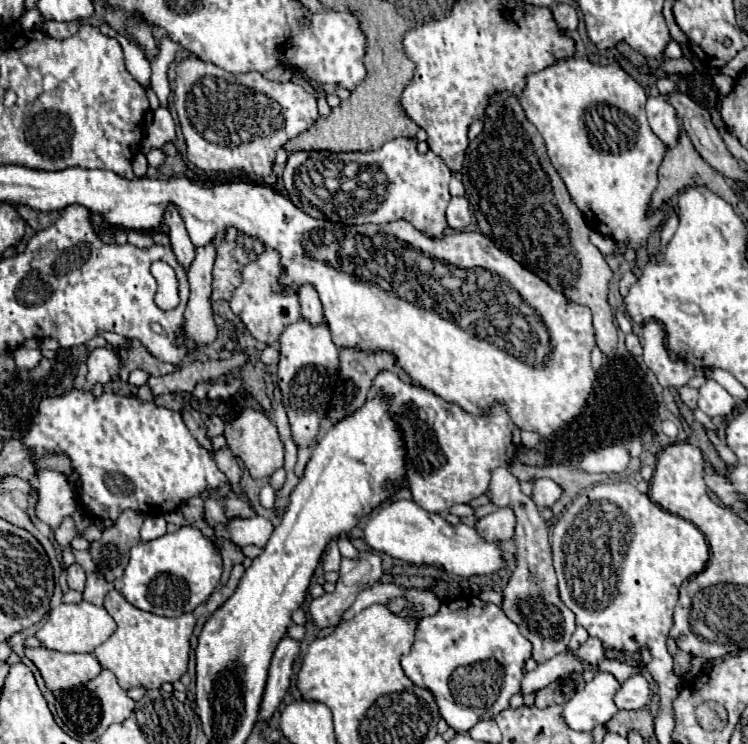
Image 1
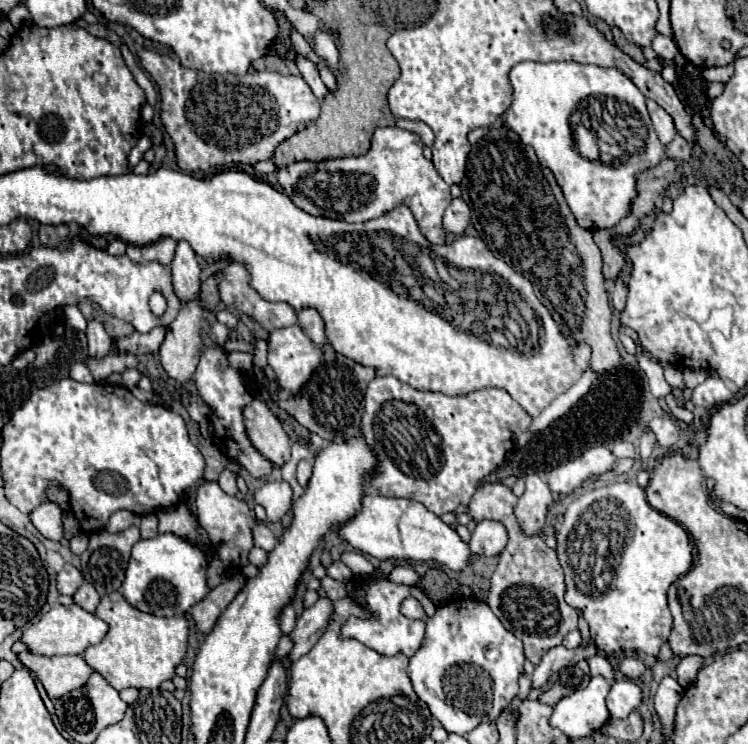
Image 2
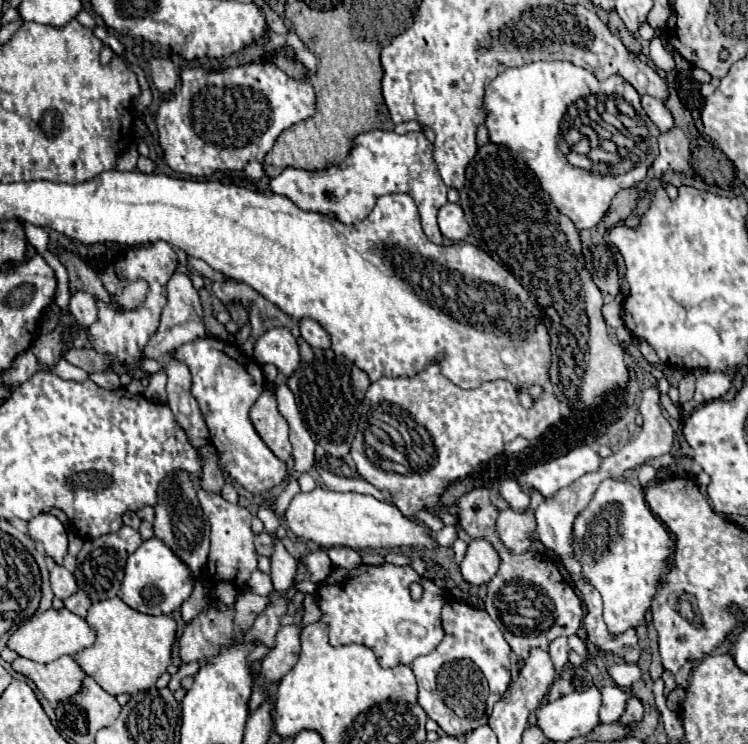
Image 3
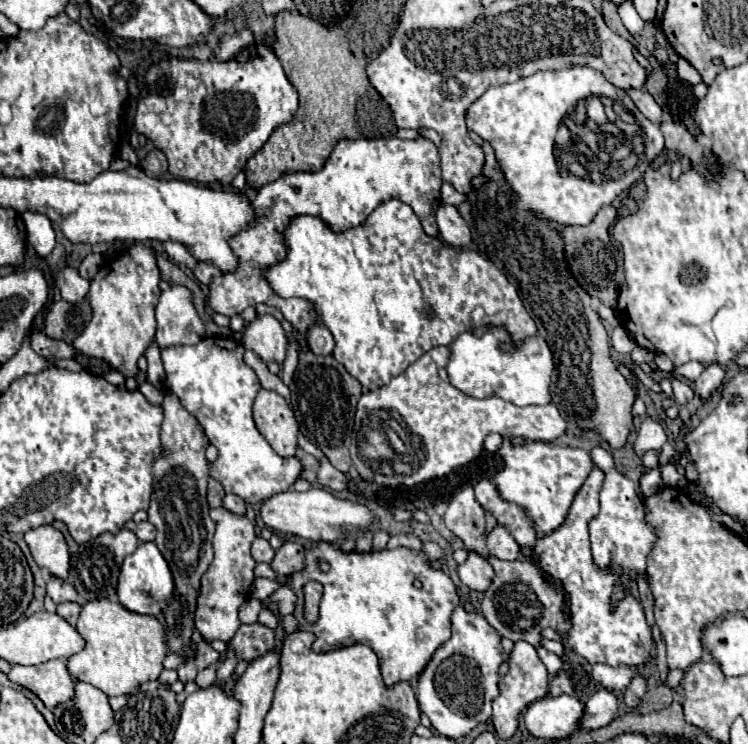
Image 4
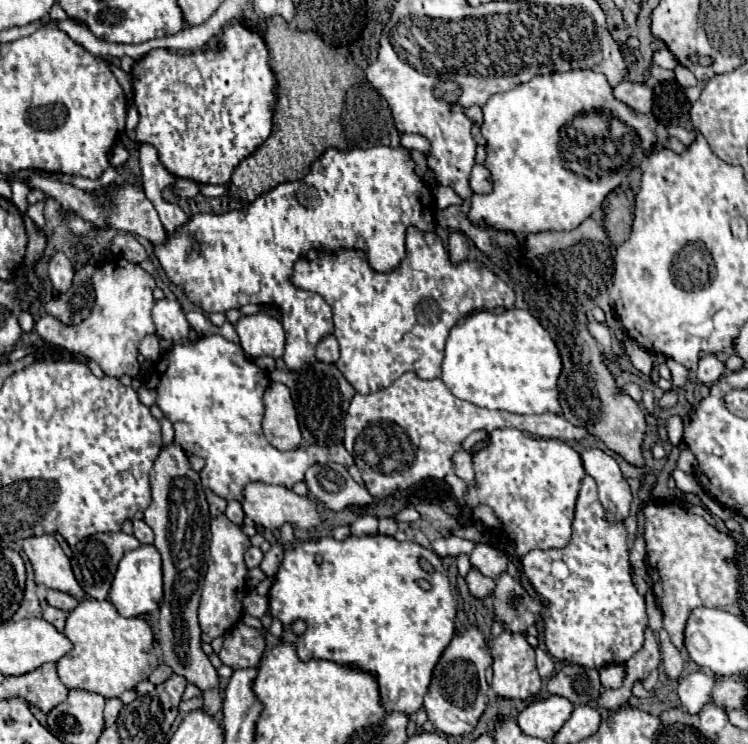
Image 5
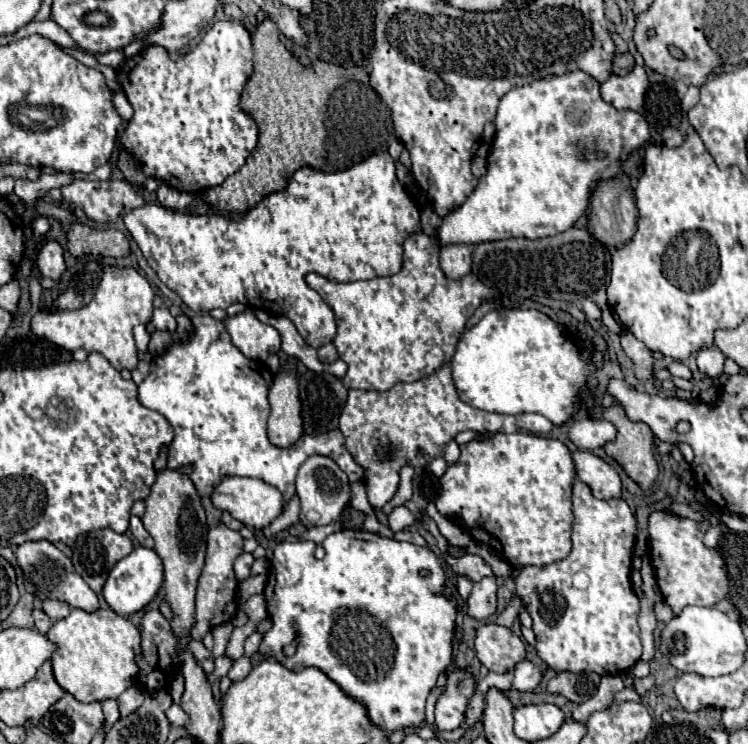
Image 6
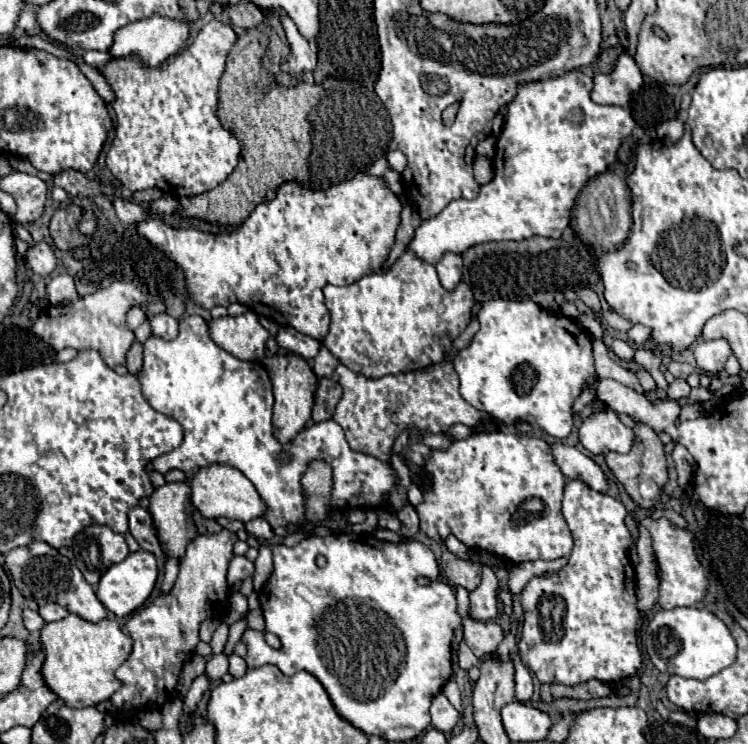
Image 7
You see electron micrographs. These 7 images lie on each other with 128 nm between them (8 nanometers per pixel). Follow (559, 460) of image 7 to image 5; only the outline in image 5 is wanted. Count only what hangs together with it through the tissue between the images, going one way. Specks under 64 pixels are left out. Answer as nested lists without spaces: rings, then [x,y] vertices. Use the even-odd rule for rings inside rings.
[[[588,448],[582,452],[582,462],[586,474],[590,474],[598,484],[600,502],[606,510],[608,522],[624,522],[630,514],[632,490],[616,460],[600,448]]]

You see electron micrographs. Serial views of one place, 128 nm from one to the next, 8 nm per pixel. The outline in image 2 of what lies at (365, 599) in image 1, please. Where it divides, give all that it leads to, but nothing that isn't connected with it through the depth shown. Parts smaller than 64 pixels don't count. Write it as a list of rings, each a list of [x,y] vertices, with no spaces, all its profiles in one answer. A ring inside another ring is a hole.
[[[396,566],[388,578],[394,582],[394,584],[406,584],[406,586],[416,586],[418,584],[418,574],[410,568],[410,566]]]

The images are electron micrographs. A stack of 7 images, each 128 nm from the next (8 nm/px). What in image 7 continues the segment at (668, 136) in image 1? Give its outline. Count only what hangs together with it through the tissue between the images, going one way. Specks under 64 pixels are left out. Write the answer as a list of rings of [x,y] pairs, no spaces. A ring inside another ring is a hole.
[[[622,54],[618,58],[616,68],[610,74],[596,74],[594,76],[594,90],[592,100],[596,104],[616,104],[628,106],[634,92],[642,88],[642,72],[636,66],[634,58]]]

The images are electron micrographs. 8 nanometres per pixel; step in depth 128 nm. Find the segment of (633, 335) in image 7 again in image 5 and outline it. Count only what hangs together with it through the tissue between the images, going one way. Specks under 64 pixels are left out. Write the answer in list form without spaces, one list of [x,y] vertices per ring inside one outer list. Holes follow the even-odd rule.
[[[626,338],[626,340],[624,340],[624,350],[626,350],[626,354],[630,356],[634,368],[638,368],[638,370],[640,370],[642,374],[646,374],[646,376],[651,373],[652,360],[650,360],[650,354],[648,354],[636,340]]]

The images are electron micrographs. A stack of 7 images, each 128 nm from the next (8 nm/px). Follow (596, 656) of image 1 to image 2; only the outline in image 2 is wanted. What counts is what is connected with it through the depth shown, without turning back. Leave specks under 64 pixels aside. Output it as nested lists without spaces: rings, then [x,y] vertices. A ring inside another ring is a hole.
[[[592,642],[584,644],[584,646],[576,646],[576,648],[564,648],[564,646],[556,646],[552,650],[548,650],[542,658],[542,662],[536,666],[534,674],[532,674],[532,686],[540,688],[548,682],[548,678],[552,674],[556,674],[560,668],[578,664],[580,660],[588,660],[596,654],[596,646]]]

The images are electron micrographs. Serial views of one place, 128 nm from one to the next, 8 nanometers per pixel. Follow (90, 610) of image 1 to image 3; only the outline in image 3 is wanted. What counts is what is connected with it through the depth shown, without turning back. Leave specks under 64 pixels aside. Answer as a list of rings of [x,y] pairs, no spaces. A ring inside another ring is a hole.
[[[50,608],[42,614],[34,614],[30,620],[26,620],[24,624],[18,626],[18,630],[10,636],[8,640],[8,648],[18,652],[24,658],[30,658],[34,662],[52,662],[64,654],[74,656],[80,650],[92,646],[96,640],[96,634],[92,632],[90,624],[86,622],[86,618],[80,618],[72,612],[68,612],[68,608]]]

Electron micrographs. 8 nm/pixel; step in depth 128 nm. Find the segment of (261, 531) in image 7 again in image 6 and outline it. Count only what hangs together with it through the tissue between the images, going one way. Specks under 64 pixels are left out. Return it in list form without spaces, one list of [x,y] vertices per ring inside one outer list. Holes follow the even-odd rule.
[[[294,494],[294,496],[292,496],[292,500],[288,502],[288,506],[286,506],[284,512],[268,527],[262,529],[264,535],[273,536],[280,532],[280,530],[290,528],[292,524],[296,524],[296,522],[298,522],[298,514],[300,514],[300,500],[298,500],[298,496]]]

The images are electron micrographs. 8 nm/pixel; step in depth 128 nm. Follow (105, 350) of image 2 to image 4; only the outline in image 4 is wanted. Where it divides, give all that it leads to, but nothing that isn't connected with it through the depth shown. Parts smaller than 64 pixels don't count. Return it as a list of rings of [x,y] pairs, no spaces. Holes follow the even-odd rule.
[[[62,268],[58,274],[58,288],[62,292],[62,298],[68,304],[80,304],[80,300],[86,298],[90,282],[84,280],[78,270],[74,268]]]

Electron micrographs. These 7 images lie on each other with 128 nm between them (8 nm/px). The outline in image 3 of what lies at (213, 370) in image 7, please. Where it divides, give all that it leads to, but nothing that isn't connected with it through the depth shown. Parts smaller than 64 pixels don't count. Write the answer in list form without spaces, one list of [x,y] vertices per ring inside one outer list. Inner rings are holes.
[[[210,336],[180,346],[174,352],[174,358],[186,362],[192,372],[192,396],[200,404],[210,430],[210,442],[216,446],[220,464],[228,470],[228,474],[252,494],[260,494],[280,484],[286,478],[288,468],[270,452],[248,418],[250,406],[266,388],[262,368],[236,346]]]

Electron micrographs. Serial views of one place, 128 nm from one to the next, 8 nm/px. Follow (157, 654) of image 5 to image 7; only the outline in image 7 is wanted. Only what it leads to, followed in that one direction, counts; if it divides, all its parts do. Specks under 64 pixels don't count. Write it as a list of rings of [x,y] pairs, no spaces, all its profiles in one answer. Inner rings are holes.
[[[68,614],[64,620],[50,622],[40,632],[42,648],[46,654],[42,676],[52,692],[58,694],[72,708],[96,706],[122,686],[116,680],[116,668],[126,662],[132,652],[132,638],[122,630],[120,622],[104,618],[100,622],[88,622],[76,614]]]

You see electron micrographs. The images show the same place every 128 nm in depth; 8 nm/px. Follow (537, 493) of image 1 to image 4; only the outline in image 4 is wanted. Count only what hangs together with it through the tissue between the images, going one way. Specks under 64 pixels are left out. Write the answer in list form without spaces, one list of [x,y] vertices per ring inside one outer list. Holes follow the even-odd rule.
[[[496,526],[488,534],[488,550],[500,560],[516,560],[520,556],[520,546],[504,526]]]

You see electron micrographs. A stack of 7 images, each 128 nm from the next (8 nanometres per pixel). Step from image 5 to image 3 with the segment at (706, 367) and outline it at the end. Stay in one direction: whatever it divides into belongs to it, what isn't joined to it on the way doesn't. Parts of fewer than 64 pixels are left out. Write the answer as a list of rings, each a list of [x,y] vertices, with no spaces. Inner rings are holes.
[[[708,372],[706,376],[702,376],[696,382],[696,392],[694,392],[694,400],[700,404],[712,402],[716,398],[722,398],[732,386],[732,380],[722,374],[722,372]]]

